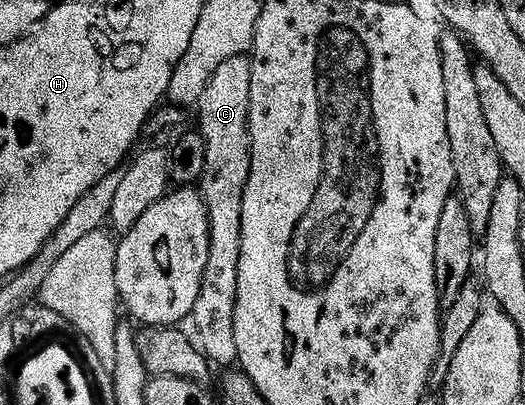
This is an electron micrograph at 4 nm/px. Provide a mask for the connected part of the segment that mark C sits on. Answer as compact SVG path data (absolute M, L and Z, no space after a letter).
M243 55L228 59L212 75L204 95L196 106L197 128L206 144L206 162L200 182L200 192L210 220L210 250L208 267L200 295L192 314L193 332L207 361L215 366L230 367L238 360L236 351L236 287L240 275L240 243L244 215L244 187L252 167L250 154L250 100L252 99L252 67L250 57Z

